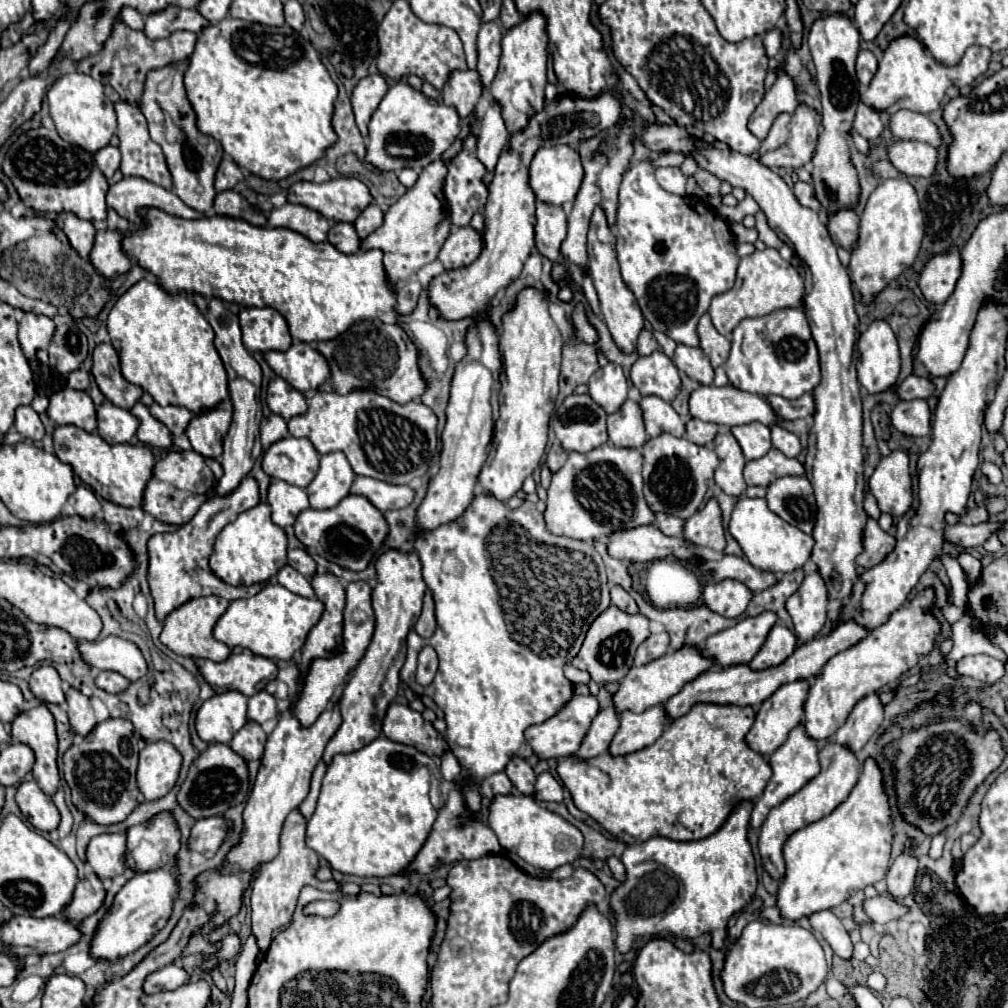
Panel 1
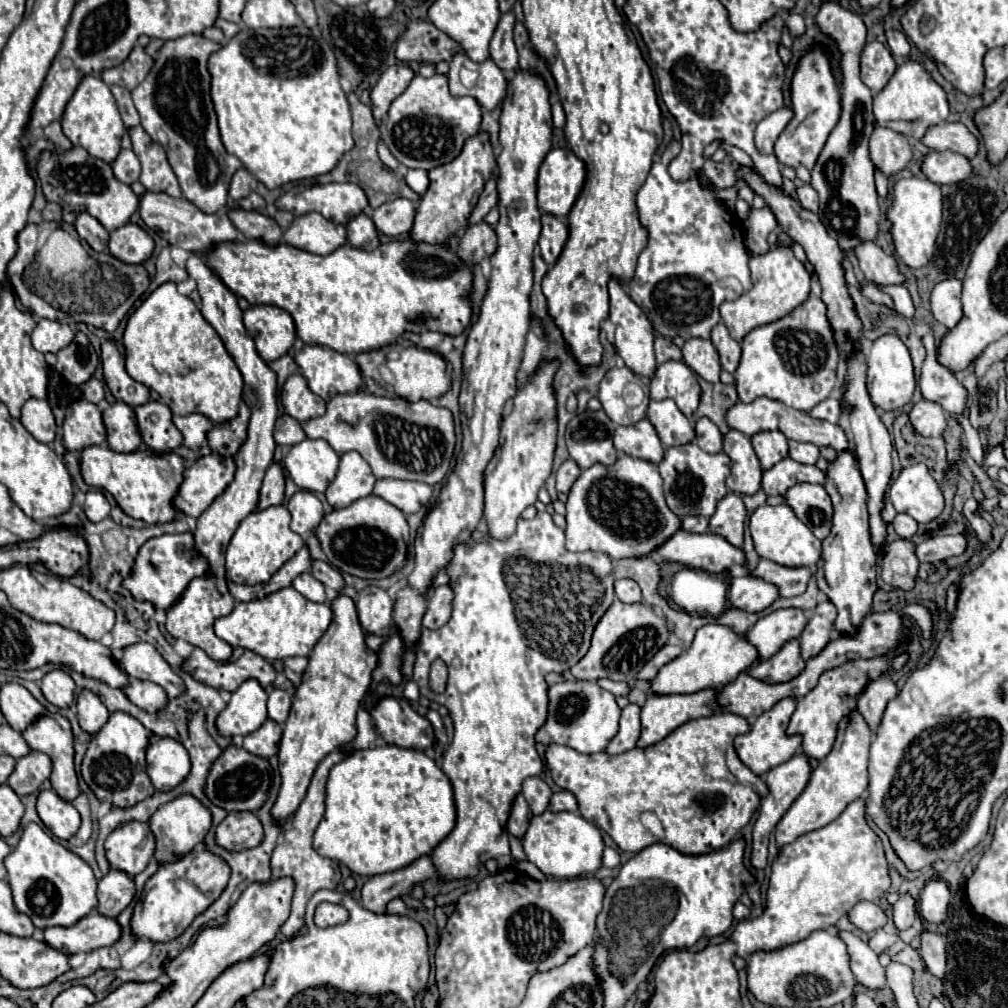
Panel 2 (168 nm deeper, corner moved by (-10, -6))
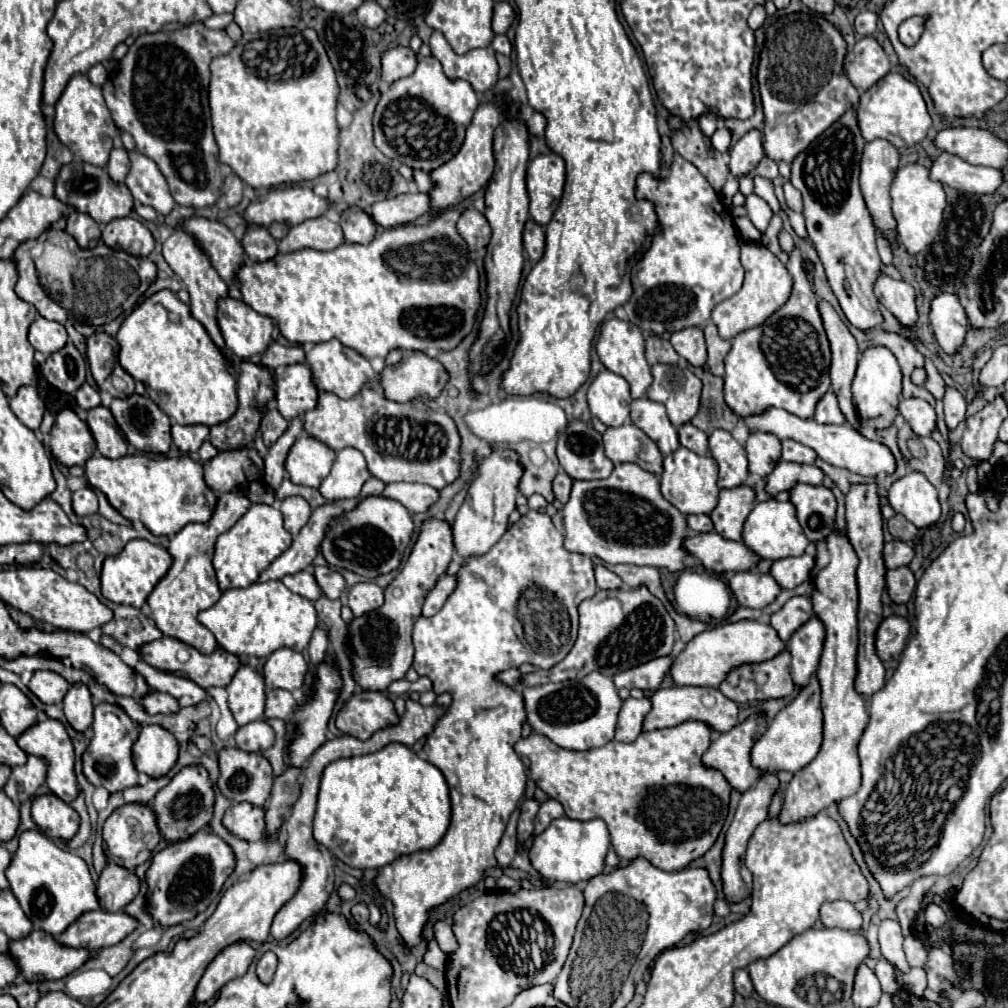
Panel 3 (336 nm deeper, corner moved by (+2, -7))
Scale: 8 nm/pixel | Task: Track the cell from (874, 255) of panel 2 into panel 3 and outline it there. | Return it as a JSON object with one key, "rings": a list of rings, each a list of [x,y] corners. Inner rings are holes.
{"rings":[[[880,274],[880,280],[876,280],[876,296],[880,304],[890,310],[900,324],[914,326],[918,320],[918,310],[914,302],[914,288],[904,280],[894,280],[888,274]]]}

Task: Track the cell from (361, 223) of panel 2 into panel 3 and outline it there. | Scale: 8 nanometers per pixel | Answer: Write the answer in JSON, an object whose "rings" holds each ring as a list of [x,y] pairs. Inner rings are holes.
{"rings":[[[352,206],[342,212],[340,226],[344,230],[346,242],[354,242],[354,244],[370,244],[378,232],[376,222],[358,206]]]}

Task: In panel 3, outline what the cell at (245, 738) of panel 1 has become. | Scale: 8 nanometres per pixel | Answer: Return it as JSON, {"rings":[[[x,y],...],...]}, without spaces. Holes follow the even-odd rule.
{"rings":[[[252,720],[236,732],[236,744],[244,752],[262,754],[274,744],[274,730],[266,720]]]}

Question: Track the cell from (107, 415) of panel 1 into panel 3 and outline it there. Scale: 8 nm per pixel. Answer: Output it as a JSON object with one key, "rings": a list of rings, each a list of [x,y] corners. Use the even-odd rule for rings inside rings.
{"rings":[[[96,406],[88,410],[86,424],[102,456],[122,458],[128,454],[128,440],[124,438],[120,428],[116,428],[116,422],[112,420],[112,412],[106,406]]]}

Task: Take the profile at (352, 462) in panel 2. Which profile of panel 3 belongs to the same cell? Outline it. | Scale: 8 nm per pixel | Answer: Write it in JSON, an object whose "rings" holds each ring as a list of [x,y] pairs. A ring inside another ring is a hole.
{"rings":[[[342,448],[336,452],[336,462],[330,474],[322,480],[320,492],[326,500],[336,502],[360,494],[360,488],[370,478],[364,456],[356,448]]]}

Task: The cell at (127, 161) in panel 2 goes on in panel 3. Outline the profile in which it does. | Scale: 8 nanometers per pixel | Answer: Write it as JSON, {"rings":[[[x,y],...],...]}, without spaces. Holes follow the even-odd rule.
{"rings":[[[122,148],[122,150],[112,150],[110,154],[110,160],[108,160],[108,166],[106,166],[110,178],[114,182],[124,182],[128,170],[130,170],[130,158],[128,158],[128,152]]]}

